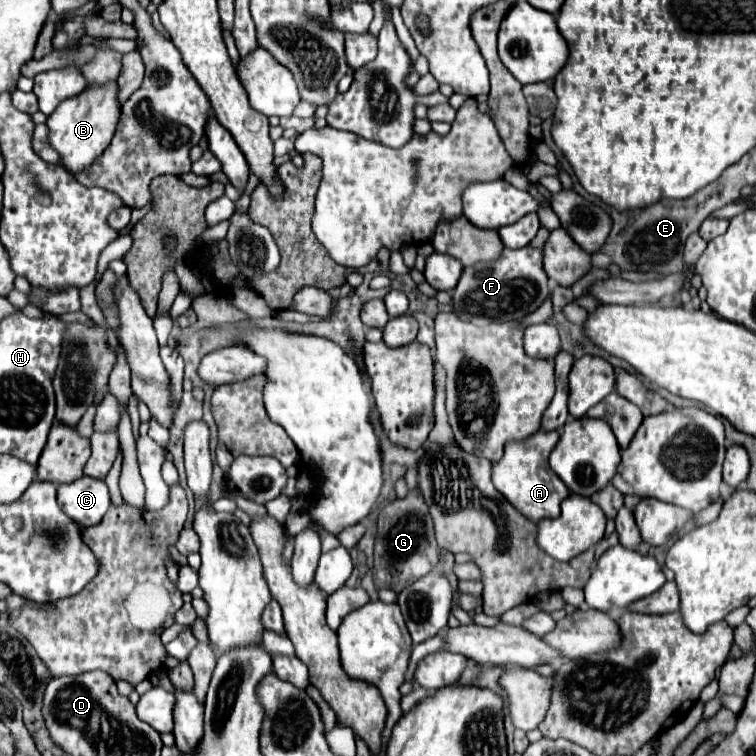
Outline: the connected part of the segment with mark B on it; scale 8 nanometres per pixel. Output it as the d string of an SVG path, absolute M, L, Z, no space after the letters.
M117 82L89 84L79 96L63 100L57 106L55 114L47 118L51 146L61 154L63 166L67 170L71 172L85 170L109 146L121 116L121 104L117 100L117 92L119 92Z

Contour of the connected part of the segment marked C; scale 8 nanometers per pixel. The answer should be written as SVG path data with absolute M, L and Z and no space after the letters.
M81 476L79 480L57 488L57 502L79 526L95 526L109 510L111 498L103 480Z

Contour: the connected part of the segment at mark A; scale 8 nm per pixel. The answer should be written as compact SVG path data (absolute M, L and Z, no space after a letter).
M535 432L521 442L509 442L503 458L493 466L495 488L519 510L525 518L539 522L559 516L559 504L569 496L569 488L549 468L549 454L559 440L559 432Z

